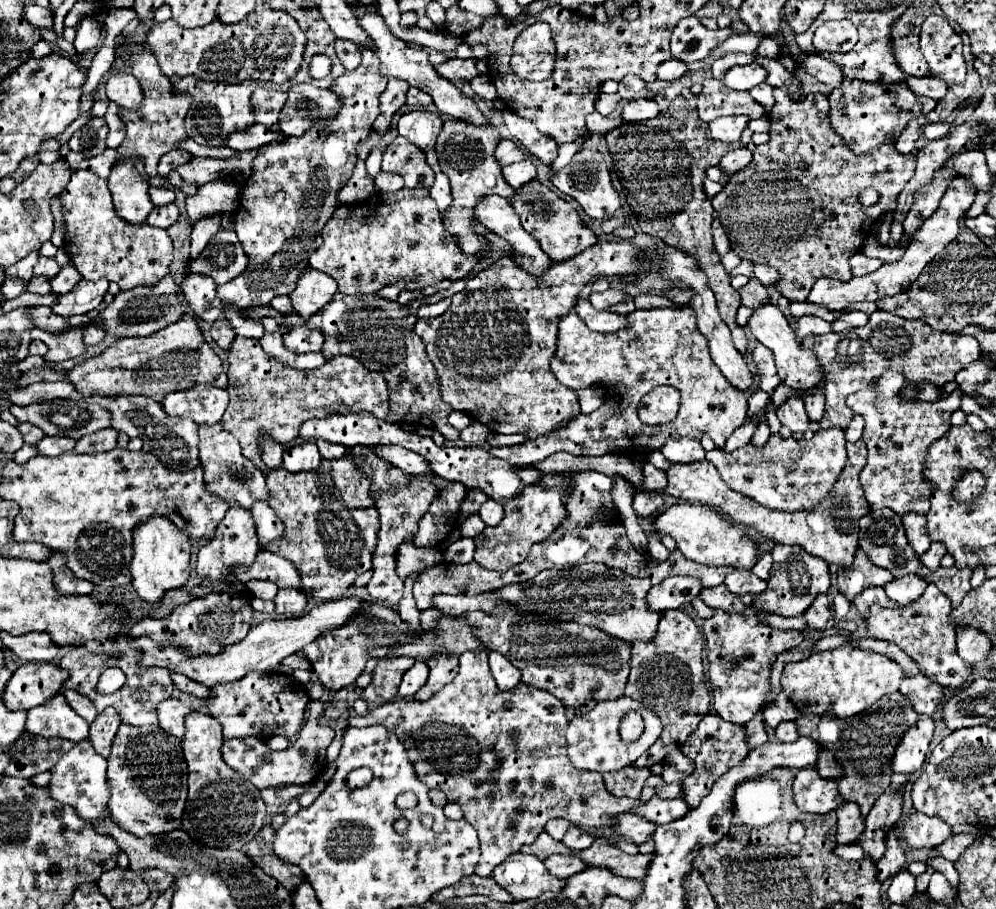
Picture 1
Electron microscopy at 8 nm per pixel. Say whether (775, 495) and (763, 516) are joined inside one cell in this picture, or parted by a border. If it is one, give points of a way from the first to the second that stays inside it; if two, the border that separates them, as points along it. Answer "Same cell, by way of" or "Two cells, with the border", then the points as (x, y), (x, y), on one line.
Two cells, with the border (722, 479), (730, 489), (746, 495), (746, 497), (753, 499), (764, 507), (780, 511), (811, 511), (827, 498), (830, 491)

